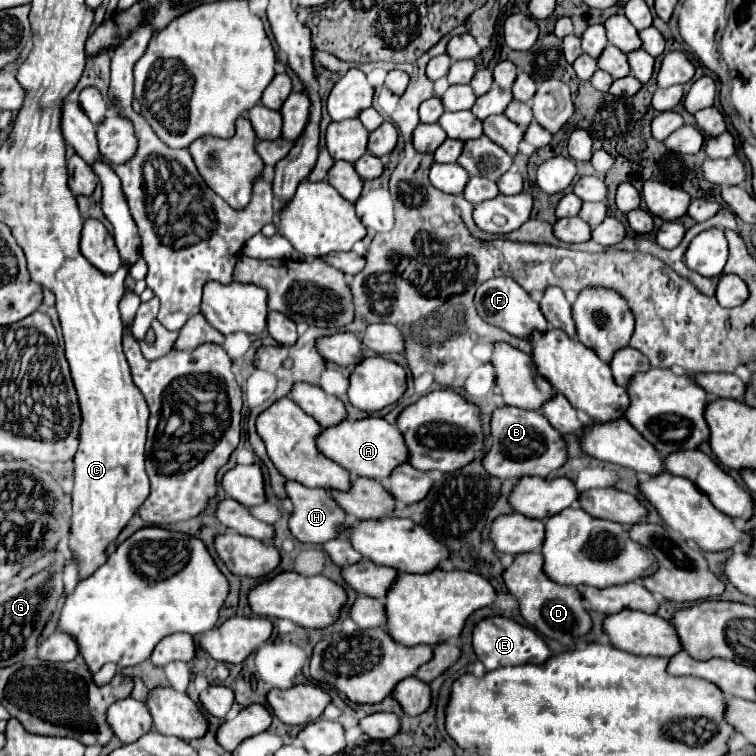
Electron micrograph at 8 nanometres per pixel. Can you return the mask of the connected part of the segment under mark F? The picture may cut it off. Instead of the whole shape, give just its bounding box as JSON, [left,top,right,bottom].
[474,278,548,340]

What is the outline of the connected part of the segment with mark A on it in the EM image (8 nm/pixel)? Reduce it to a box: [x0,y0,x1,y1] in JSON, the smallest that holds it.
[316,418,410,482]

